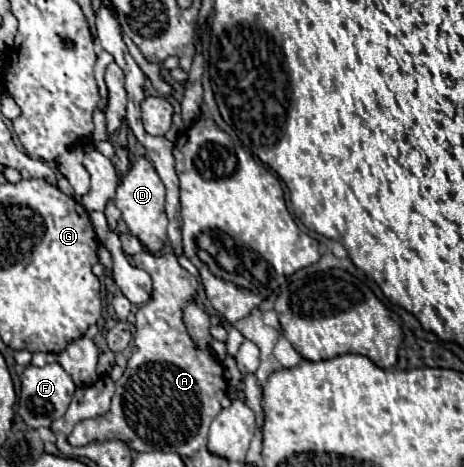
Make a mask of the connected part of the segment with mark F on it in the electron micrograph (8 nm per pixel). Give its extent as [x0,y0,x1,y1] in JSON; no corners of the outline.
[18,362,76,428]

